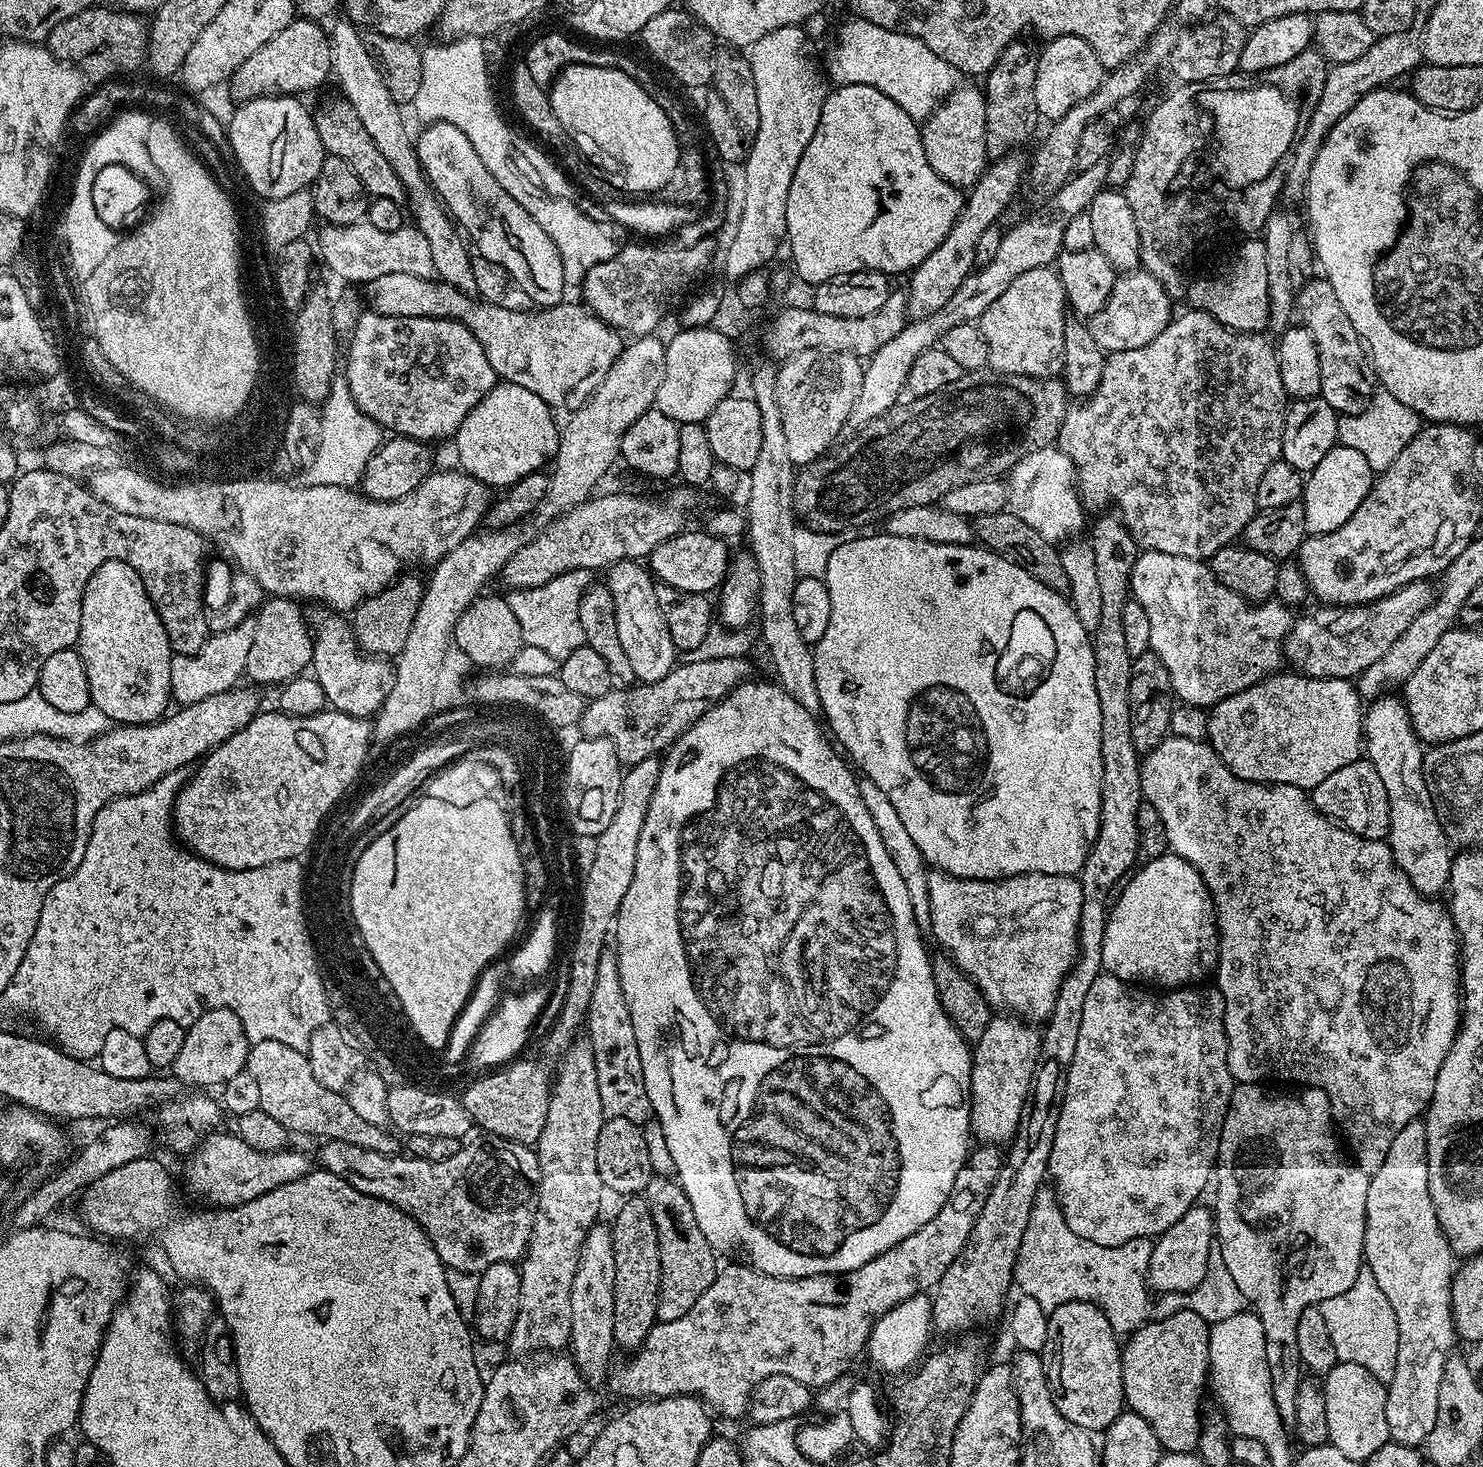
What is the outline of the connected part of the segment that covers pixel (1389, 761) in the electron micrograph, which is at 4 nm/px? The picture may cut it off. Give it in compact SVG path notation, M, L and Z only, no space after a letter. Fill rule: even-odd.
M1399 695L1377 696L1363 713L1366 759L1378 770L1382 786L1388 795L1388 834L1386 843L1392 849L1392 857L1404 871L1406 878L1421 894L1432 898L1449 887L1452 878L1453 849L1440 824L1440 815L1432 799L1424 766L1425 749L1412 729L1408 708Z

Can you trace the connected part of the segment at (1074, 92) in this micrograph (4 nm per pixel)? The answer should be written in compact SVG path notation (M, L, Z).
M1060 36L1056 40L1047 41L1043 46L1045 48L1042 50L1039 49L1036 58L1034 102L1045 121L1055 122L1058 118L1062 118L1062 114L1066 114L1066 110L1078 106L1080 102L1086 98L1090 98L1090 94L1094 94L1098 90L1098 86L1105 78L1106 70L1098 58L1098 54L1094 54L1092 47L1077 36Z

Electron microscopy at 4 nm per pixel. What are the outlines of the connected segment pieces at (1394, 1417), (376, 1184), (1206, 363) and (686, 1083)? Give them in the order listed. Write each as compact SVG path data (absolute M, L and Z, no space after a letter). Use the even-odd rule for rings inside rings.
M1417 1118L1406 1122L1406 1126L1398 1130L1386 1154L1386 1162L1369 1175L1364 1235L1364 1264L1374 1274L1374 1282L1378 1282L1382 1294L1386 1294L1394 1310L1394 1318L1398 1318L1398 1362L1394 1366L1394 1378L1386 1385L1386 1422L1391 1443L1405 1444L1407 1448L1427 1445L1430 1430L1434 1430L1434 1422L1438 1419L1438 1386L1453 1351L1452 1340L1457 1339L1456 1325L1452 1322L1452 1260L1452 1247L1444 1237L1430 1198L1426 1126L1423 1119Z
M491 1134L485 1135L483 1138L485 1140L469 1139L467 1142L461 1143L458 1154L454 1154L450 1158L442 1158L442 1162L420 1160L417 1156L409 1156L407 1154L387 1156L386 1154L378 1154L374 1150L366 1150L362 1146L351 1144L350 1142L324 1140L320 1148L319 1167L330 1174L338 1174L338 1178L350 1182L350 1186L354 1186L354 1190L362 1190L362 1194L370 1194L382 1202L390 1202L390 1206L394 1206L407 1214L424 1231L426 1238L430 1238L430 1242L434 1246L434 1250L444 1264L445 1269L453 1272L479 1274L486 1270L486 1266L494 1266L494 1262L506 1262L510 1264L519 1261L523 1257L530 1242L532 1227L536 1221L536 1185L540 1183L540 1163L538 1162L535 1151L529 1145L516 1144L513 1140L504 1140L500 1136Z
M1188 310L1185 316L1177 315L1166 330L1158 334L1146 346L1134 350L1111 353L1104 361L1102 376L1092 395L1073 403L1062 418L1058 447L1072 463L1074 483L1080 494L1080 502L1089 513L1096 514L1107 504L1116 504L1118 513L1130 534L1141 549L1162 554L1174 554L1191 560L1211 561L1213 554L1228 547L1243 533L1245 526L1257 515L1256 495L1258 482L1275 460L1281 459L1284 414L1290 398L1282 386L1282 374L1278 370L1278 358L1273 341L1259 332L1238 332L1218 322L1209 312Z
M749 679L740 684L702 718L698 718L684 731L671 748L663 753L658 774L658 786L654 786L654 798L650 798L650 810L646 810L646 822L642 822L642 834L638 838L638 858L634 862L634 878L630 878L630 890L626 890L626 898L622 898L622 906L616 912L614 925L614 944L616 940L616 963L614 969L620 979L620 988L629 1010L630 1022L633 1024L634 1038L641 1056L642 1078L645 1079L646 1094L652 1103L652 1115L655 1122L660 1123L660 1132L664 1135L664 1148L676 1167L675 1179L679 1180L682 1190L686 1190L686 1198L690 1198L690 1206L694 1206L694 1218L698 1218L698 1226L702 1234L706 1234L706 1242L717 1253L737 1252L737 1257L743 1258L751 1267L764 1272L768 1276L789 1276L798 1280L801 1276L831 1276L841 1272L849 1272L861 1268L878 1254L890 1250L902 1238L914 1234L946 1202L950 1195L950 1186L954 1186L954 1178L958 1170L964 1168L964 1162L970 1151L970 1129L972 1114L970 1111L970 1093L972 1090L972 1053L968 1041L958 1034L958 1030L946 1018L942 1006L938 1002L938 994L934 990L932 977L932 961L930 952L924 949L920 941L922 929L916 925L914 910L910 906L910 894L906 894L906 882L902 882L902 874L894 867L893 860L882 846L882 837L878 835L878 826L874 826L874 818L870 818L870 810L860 797L860 786L856 777L848 770L849 763L843 755L836 756L837 749L833 741L826 735L825 729L816 725L817 717L807 712L789 692L785 692L779 683L767 684L764 680Z

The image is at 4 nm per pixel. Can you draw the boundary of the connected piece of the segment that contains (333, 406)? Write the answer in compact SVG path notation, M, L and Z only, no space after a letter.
M337 378L332 381L330 394L323 402L320 412L322 422L322 442L318 450L307 461L307 483L314 486L342 486L350 488L364 479L364 471L370 458L380 451L382 429L354 402L347 383Z

